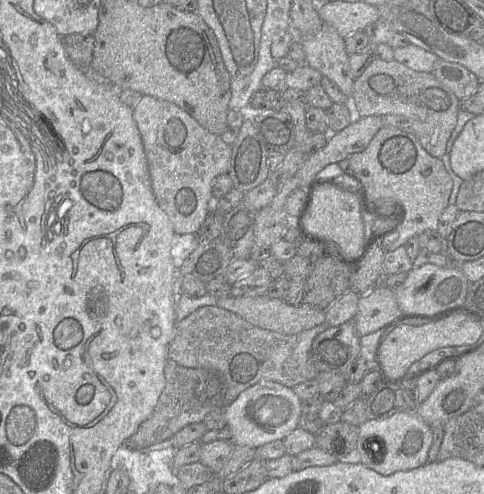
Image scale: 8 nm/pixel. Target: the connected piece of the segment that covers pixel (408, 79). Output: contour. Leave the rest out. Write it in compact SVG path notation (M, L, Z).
M376 57L364 70L354 79L353 91L348 103L333 103L326 111L327 126L329 133L336 133L360 117L401 115L408 118L413 126L412 134L415 135L421 146L431 156L441 159L446 152L446 145L454 131L459 113L460 101L454 93L445 87L432 72L415 71L395 59L385 61Z

